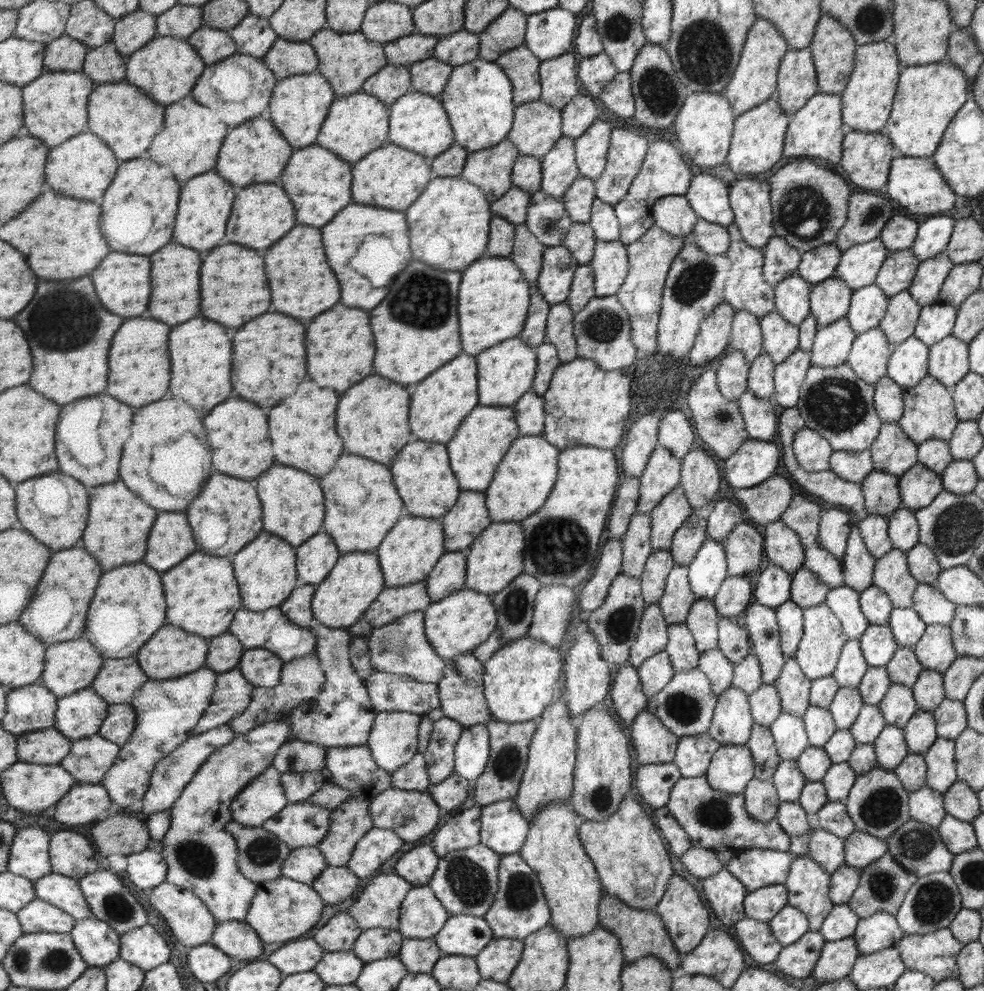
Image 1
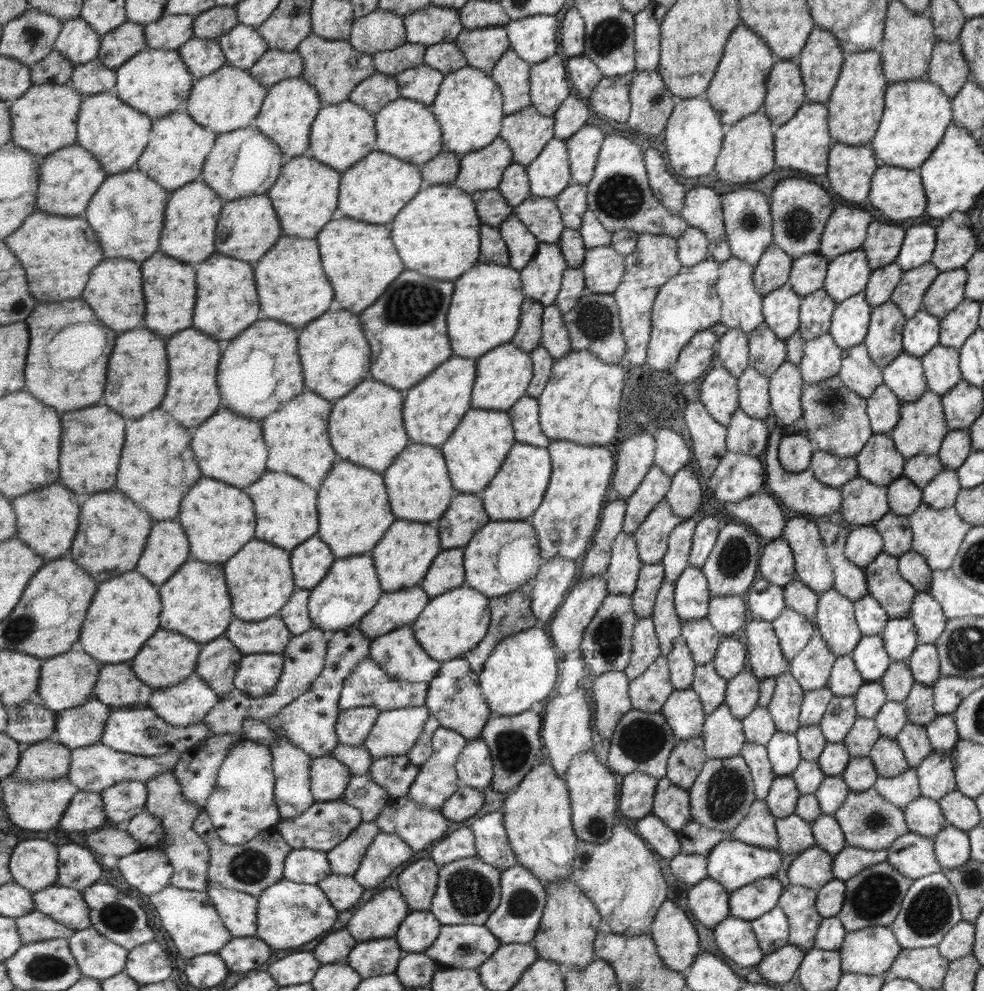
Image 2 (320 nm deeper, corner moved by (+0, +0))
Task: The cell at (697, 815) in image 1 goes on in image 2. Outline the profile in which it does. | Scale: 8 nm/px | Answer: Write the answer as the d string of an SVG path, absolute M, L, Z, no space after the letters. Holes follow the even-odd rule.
M667 777L659 779L652 814L661 818L673 830L684 829L694 820L689 789L677 786Z

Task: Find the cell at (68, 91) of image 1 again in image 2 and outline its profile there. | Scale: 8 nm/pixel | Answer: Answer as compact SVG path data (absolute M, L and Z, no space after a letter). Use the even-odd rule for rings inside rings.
M33 84L23 97L11 103L12 141L43 157L75 145L78 142L78 118L84 97L71 84Z

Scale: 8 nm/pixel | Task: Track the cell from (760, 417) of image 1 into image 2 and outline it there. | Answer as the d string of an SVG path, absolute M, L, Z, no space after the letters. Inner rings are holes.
M738 409L728 427L727 443L730 452L751 457L759 456L759 452L768 444L767 428L763 421L753 419Z

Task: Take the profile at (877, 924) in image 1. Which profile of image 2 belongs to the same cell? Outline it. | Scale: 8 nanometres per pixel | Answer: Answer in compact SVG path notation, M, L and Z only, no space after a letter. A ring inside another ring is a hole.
M871 926L846 932L838 951L843 974L887 974L893 959L899 954L891 931L885 926Z

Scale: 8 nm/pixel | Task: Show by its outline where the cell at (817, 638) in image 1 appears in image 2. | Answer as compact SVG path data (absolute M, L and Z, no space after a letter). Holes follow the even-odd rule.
M811 618L810 640L790 660L789 675L800 685L801 690L817 690L826 686L833 661L836 659L827 645L822 642L816 622Z

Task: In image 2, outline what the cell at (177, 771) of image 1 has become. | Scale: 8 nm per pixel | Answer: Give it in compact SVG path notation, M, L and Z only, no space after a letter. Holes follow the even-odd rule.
M99 742L72 751L72 766L67 777L75 786L80 787L81 791L100 793L121 782L135 780L146 783L158 774L173 771L183 753L137 756L136 754L127 754L115 750L113 747Z

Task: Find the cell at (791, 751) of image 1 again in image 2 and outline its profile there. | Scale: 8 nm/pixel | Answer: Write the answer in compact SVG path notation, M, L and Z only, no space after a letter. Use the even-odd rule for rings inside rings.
M775 731L765 748L766 757L776 776L789 775L799 764L800 754L794 734Z

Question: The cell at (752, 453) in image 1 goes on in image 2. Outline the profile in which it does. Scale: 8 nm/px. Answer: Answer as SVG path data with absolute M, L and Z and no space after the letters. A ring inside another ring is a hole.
M728 452L722 460L715 473L709 478L708 488L714 492L714 498L723 502L739 502L752 496L761 488L763 484L763 468L759 460L751 455L737 454Z

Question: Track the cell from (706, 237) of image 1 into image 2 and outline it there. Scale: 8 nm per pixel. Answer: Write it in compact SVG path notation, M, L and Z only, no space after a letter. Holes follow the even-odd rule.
M689 225L689 228L677 239L679 258L683 267L695 266L710 258L710 240L703 230Z

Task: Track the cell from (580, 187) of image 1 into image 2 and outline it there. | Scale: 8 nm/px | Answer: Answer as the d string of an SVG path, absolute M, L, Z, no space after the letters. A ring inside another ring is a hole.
M572 182L564 193L554 198L560 207L566 228L573 230L581 228L585 213L589 210L588 193L589 186Z

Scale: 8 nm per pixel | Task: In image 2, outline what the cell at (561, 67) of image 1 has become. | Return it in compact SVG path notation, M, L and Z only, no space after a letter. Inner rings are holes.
M559 52L547 61L532 63L530 82L532 105L541 114L553 117L571 95L569 81L567 80L566 58Z

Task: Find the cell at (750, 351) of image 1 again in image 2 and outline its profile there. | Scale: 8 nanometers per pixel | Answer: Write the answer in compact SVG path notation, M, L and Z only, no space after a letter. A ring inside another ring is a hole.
M738 328L729 329L719 340L718 358L733 376L739 377L748 366L748 337Z

